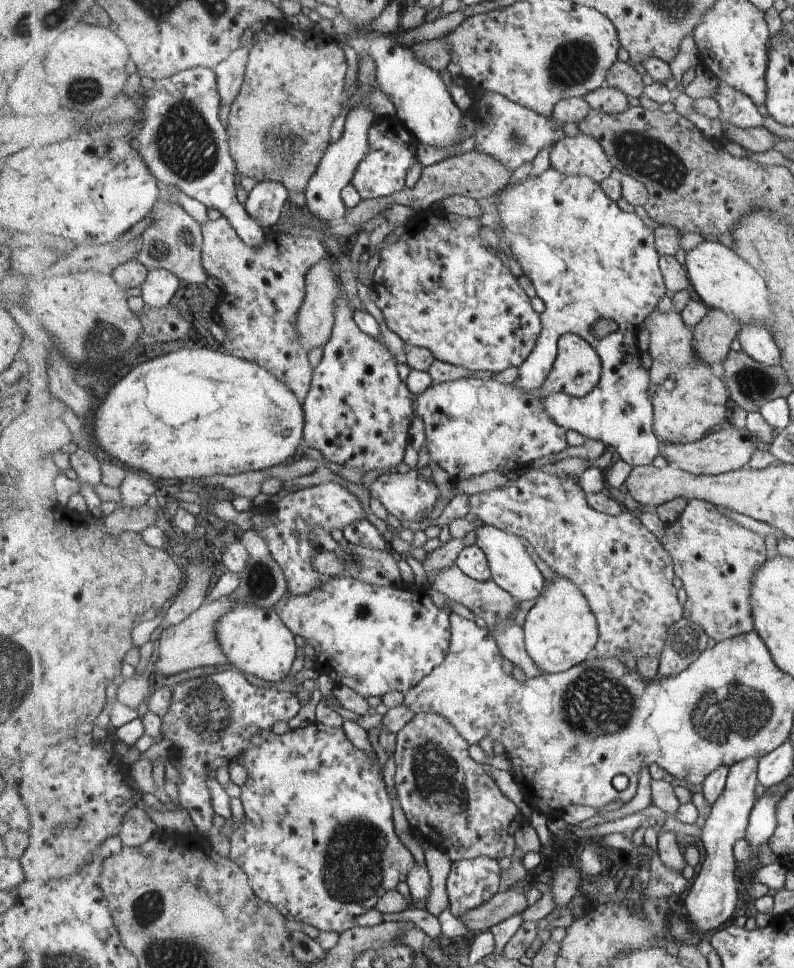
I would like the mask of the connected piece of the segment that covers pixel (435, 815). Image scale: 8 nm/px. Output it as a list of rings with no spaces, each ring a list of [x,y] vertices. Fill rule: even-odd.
[[[417,713],[395,736],[393,760],[396,764],[395,790],[397,802],[406,814],[409,827],[416,829],[426,838],[427,846],[441,848],[452,862],[489,856],[498,861],[505,856],[495,856],[496,851],[515,850],[517,830],[525,818],[515,802],[503,796],[497,782],[487,774],[482,764],[469,756],[467,740],[455,729],[453,722],[443,714]]]

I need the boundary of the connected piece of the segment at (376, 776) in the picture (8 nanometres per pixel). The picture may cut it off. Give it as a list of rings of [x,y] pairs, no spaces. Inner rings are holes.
[[[315,721],[305,726],[305,728],[289,730],[281,736],[271,731],[260,733],[252,739],[251,747],[243,757],[240,757],[240,760],[249,772],[248,782],[241,787],[242,795],[240,797],[245,810],[245,826],[249,826],[249,824],[255,826],[255,804],[257,804],[257,832],[255,832],[255,828],[239,827],[239,823],[233,823],[231,819],[222,819],[223,823],[228,822],[234,830],[228,838],[231,849],[229,856],[250,877],[255,893],[261,896],[265,902],[273,904],[289,921],[305,923],[319,931],[334,931],[340,936],[342,933],[357,927],[359,916],[375,909],[380,898],[383,898],[387,892],[395,890],[397,884],[405,880],[409,872],[417,866],[413,854],[403,846],[403,842],[395,834],[393,804],[389,800],[383,774],[379,772],[381,768],[379,768],[376,756],[369,757],[360,749],[357,749],[355,744],[347,737],[343,727],[329,727]]]

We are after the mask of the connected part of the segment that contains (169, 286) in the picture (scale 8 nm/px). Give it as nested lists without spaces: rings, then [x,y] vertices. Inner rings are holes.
[[[153,268],[141,287],[144,303],[153,308],[166,308],[181,287],[179,278],[168,269]]]

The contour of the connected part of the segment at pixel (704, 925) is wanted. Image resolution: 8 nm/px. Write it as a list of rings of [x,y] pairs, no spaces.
[[[749,758],[730,768],[726,788],[721,797],[711,806],[711,812],[702,828],[702,842],[706,858],[697,878],[692,879],[690,892],[685,899],[688,920],[693,932],[703,935],[705,932],[728,926],[737,912],[741,896],[741,886],[735,870],[737,862],[733,856],[733,846],[738,840],[744,840],[755,807],[755,788],[758,781],[758,759]]]

